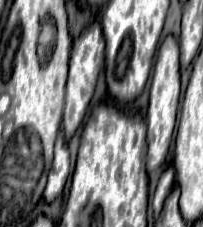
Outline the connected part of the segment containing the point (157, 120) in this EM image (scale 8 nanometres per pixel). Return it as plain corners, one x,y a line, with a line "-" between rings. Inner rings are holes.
168,34
156,56
154,64
154,74
152,74
152,86
150,86
150,104
148,104
148,114
146,114
146,124
148,124
148,170
156,170
168,154
174,124
176,124
176,110
178,110
178,96
180,96
180,64
178,64
178,42
172,34

